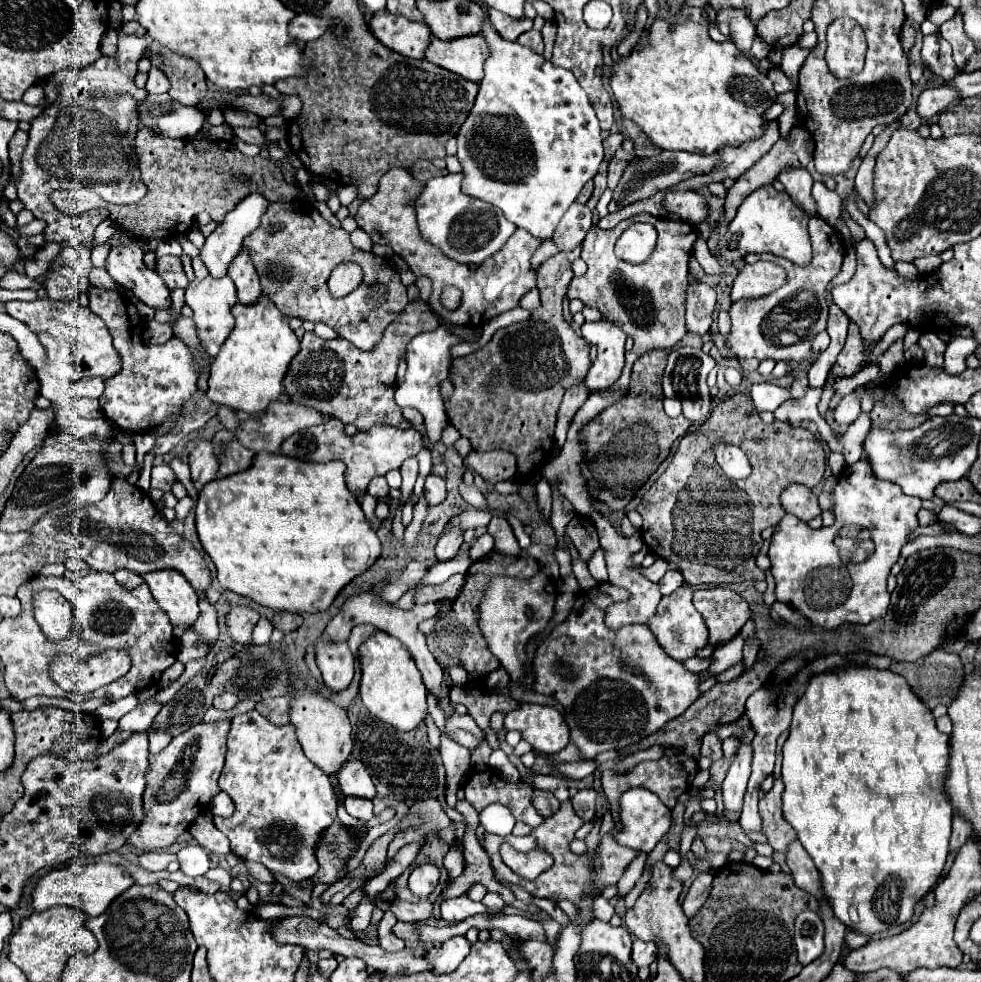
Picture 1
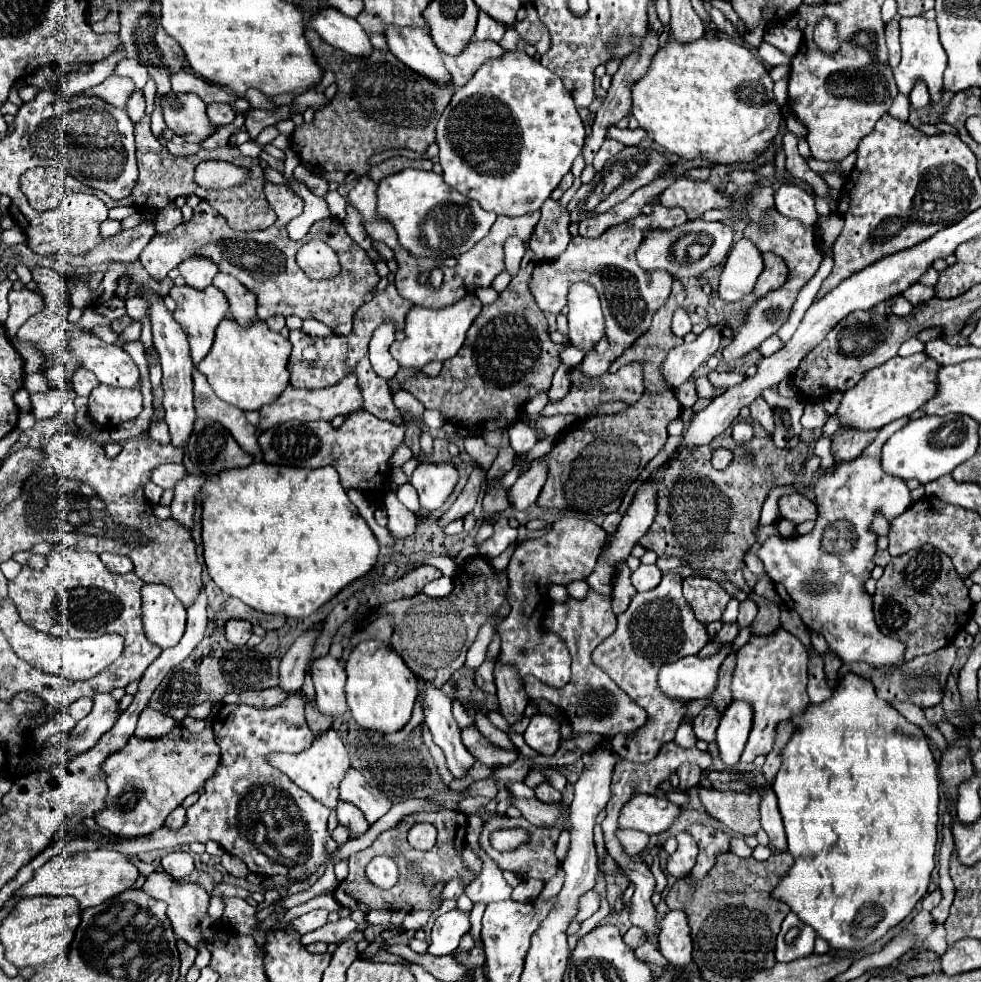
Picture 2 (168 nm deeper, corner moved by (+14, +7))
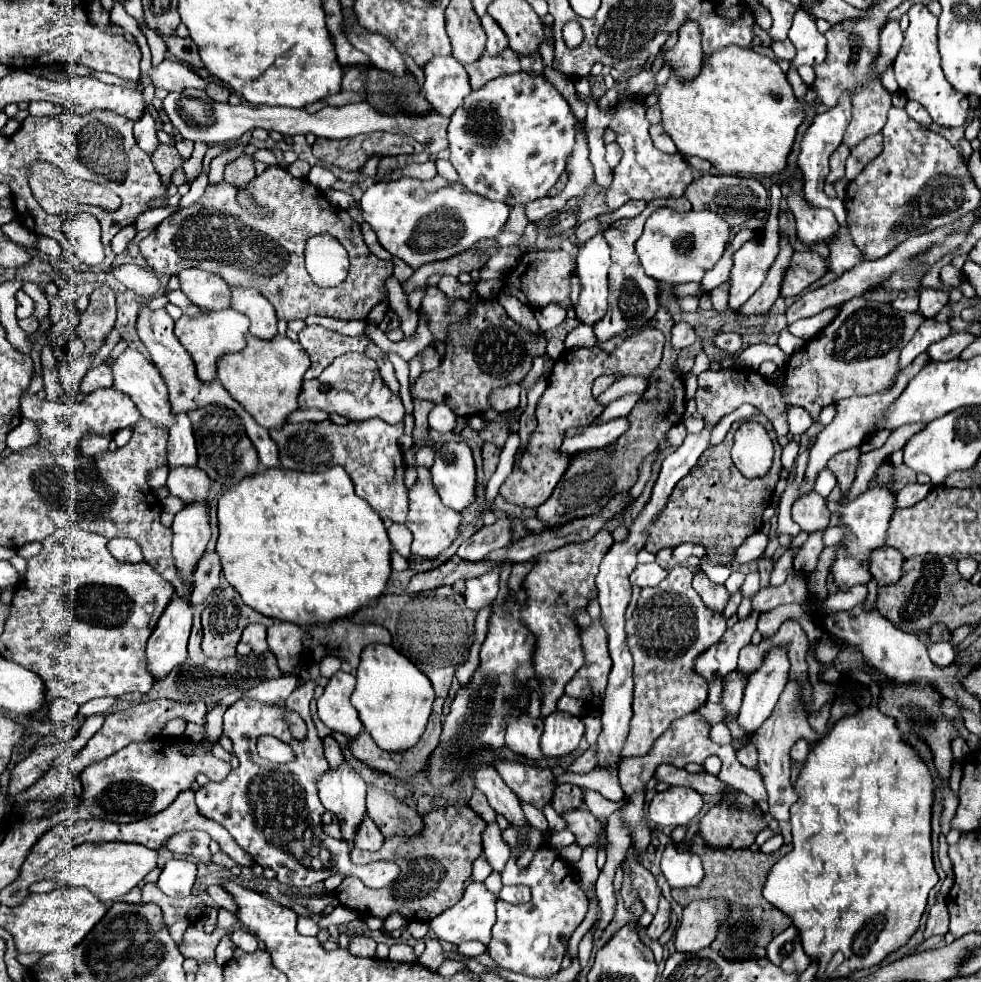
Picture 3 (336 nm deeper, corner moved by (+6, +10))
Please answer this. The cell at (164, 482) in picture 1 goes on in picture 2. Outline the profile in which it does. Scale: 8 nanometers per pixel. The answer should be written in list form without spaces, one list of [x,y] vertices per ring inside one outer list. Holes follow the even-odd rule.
[[[182,463],[174,465],[160,465],[152,471],[152,481],[162,489],[174,489],[176,483],[186,475],[186,467]]]

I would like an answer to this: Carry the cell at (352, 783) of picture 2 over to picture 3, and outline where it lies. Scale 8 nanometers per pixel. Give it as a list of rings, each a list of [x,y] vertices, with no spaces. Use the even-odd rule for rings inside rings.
[[[368,786],[366,810],[368,810],[368,816],[380,828],[380,832],[386,836],[392,836],[392,834],[412,836],[422,830],[422,820],[416,814],[416,810],[382,788]]]

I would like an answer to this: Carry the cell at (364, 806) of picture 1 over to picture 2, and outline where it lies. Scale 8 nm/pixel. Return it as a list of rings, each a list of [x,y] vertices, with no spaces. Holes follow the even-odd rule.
[[[340,801],[338,803],[336,819],[338,819],[338,825],[344,825],[350,831],[350,839],[364,835],[368,831],[368,827],[370,827],[366,823],[362,811],[358,811],[358,807],[354,807],[354,805],[346,803],[346,801]]]

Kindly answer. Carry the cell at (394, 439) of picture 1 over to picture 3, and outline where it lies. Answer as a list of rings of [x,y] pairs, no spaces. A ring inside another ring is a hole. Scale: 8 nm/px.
[[[370,418],[364,422],[348,422],[344,426],[334,424],[332,420],[322,420],[322,422],[302,422],[302,424],[284,424],[282,428],[272,428],[270,438],[276,442],[280,450],[280,466],[290,468],[290,470],[302,470],[302,472],[322,472],[330,466],[342,466],[348,476],[352,478],[356,486],[356,494],[364,498],[370,508],[380,516],[380,518],[390,518],[394,522],[404,522],[408,514],[408,488],[404,484],[404,456],[398,446],[398,438],[402,436],[404,426],[402,424],[386,424],[384,420]]]

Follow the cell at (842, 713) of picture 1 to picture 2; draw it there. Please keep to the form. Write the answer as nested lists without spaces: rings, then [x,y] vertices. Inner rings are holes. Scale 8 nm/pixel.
[[[848,673],[842,679],[842,685],[834,689],[832,697],[820,705],[808,705],[806,713],[792,719],[798,725],[798,731],[792,735],[790,743],[784,749],[784,761],[772,785],[778,797],[778,809],[784,819],[784,829],[788,837],[788,851],[794,857],[790,871],[774,887],[774,899],[786,903],[792,913],[796,913],[806,925],[810,925],[818,937],[828,941],[830,951],[862,951],[870,947],[876,939],[884,937],[894,925],[908,917],[918,899],[924,897],[930,883],[930,873],[934,869],[934,851],[936,851],[936,825],[938,825],[938,775],[936,761],[930,753],[928,739],[924,731],[910,721],[906,721],[890,703],[878,699],[872,683],[864,677]]]

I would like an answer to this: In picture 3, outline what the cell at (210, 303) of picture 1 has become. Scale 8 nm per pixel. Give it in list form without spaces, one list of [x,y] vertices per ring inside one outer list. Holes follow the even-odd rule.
[[[200,308],[200,314],[194,314],[194,316],[184,314],[176,322],[174,332],[176,332],[178,340],[182,340],[182,346],[186,346],[186,350],[190,352],[190,356],[196,364],[198,378],[204,380],[204,382],[210,382],[210,380],[216,378],[216,360],[218,360],[218,356],[222,356],[224,352],[240,350],[242,346],[246,346],[244,336],[248,334],[248,326],[250,326],[250,322],[246,320],[246,316],[232,310],[232,308],[224,308],[224,310]]]

